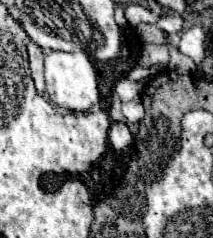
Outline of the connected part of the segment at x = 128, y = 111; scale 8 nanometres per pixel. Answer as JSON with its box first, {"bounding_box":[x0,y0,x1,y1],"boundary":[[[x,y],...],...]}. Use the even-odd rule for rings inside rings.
{"bounding_box":[122,97,144,123],"boundary":[[[136,97],[128,103],[122,103],[122,113],[126,117],[128,123],[138,123],[142,117],[144,117],[144,107],[142,107],[142,101]]]}

